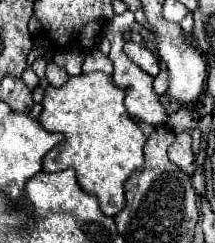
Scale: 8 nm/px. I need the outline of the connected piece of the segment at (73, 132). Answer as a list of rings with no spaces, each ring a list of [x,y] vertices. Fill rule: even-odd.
[[[82,73],[76,77],[70,77],[62,87],[48,87],[42,101],[42,113],[38,117],[38,123],[50,131],[50,133],[62,133],[64,139],[60,145],[56,145],[46,157],[44,157],[44,171],[56,173],[64,171],[68,167],[76,169],[76,179],[80,187],[94,195],[100,203],[100,211],[108,217],[114,217],[124,207],[124,181],[130,177],[132,171],[140,169],[144,165],[144,143],[146,137],[140,131],[140,127],[134,123],[134,119],[124,109],[124,91],[118,91],[118,87],[112,83],[112,79],[104,73]]]

